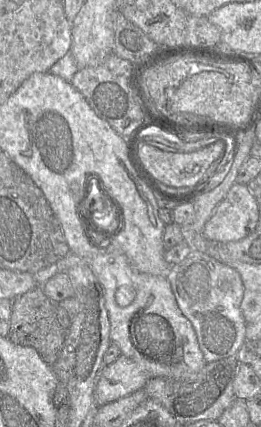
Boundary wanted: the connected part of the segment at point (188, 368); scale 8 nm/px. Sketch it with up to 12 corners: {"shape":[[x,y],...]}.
{"shape":[[119,251],[69,252],[33,275],[89,266],[110,340],[150,378],[196,379],[206,361],[166,277]]}

